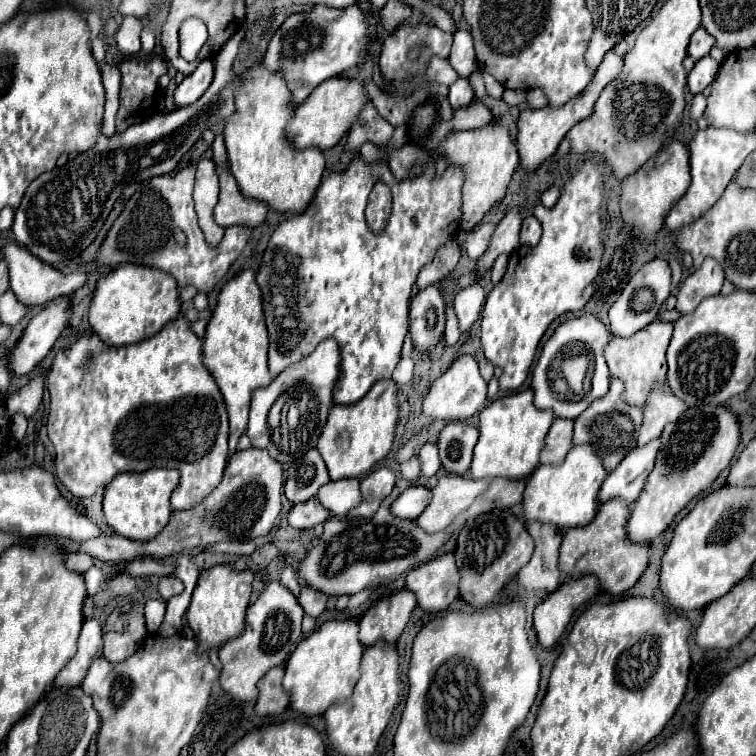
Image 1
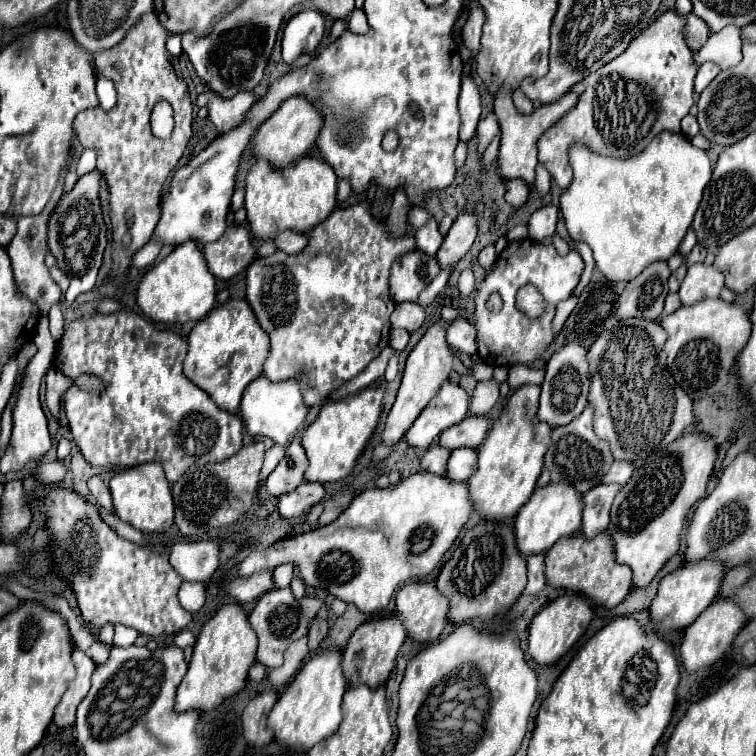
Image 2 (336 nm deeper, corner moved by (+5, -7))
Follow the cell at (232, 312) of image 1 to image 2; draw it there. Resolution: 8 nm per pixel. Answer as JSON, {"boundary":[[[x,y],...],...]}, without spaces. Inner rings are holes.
{"boundary":[[[232,298],[226,304],[216,306],[204,320],[200,320],[200,324],[194,324],[190,330],[184,376],[208,392],[222,410],[238,412],[240,396],[244,388],[264,372],[264,360],[268,352],[268,336],[258,324],[250,304],[246,300]]]}

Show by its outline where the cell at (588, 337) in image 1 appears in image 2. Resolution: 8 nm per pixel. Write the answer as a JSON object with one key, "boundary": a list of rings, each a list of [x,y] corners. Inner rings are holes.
{"boundary":[[[566,342],[546,364],[546,378],[542,382],[540,394],[540,408],[538,418],[552,428],[570,424],[580,412],[586,408],[586,394],[588,394],[588,360],[586,348],[576,342]]]}

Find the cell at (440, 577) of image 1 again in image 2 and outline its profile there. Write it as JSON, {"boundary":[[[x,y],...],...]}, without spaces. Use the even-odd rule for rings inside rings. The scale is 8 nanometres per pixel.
{"boundary":[[[410,582],[406,586],[400,588],[398,596],[396,596],[396,614],[402,620],[408,638],[416,640],[416,642],[434,642],[444,626],[446,626],[446,612],[448,612],[448,600],[446,596],[442,596],[436,588],[434,582]]]}

